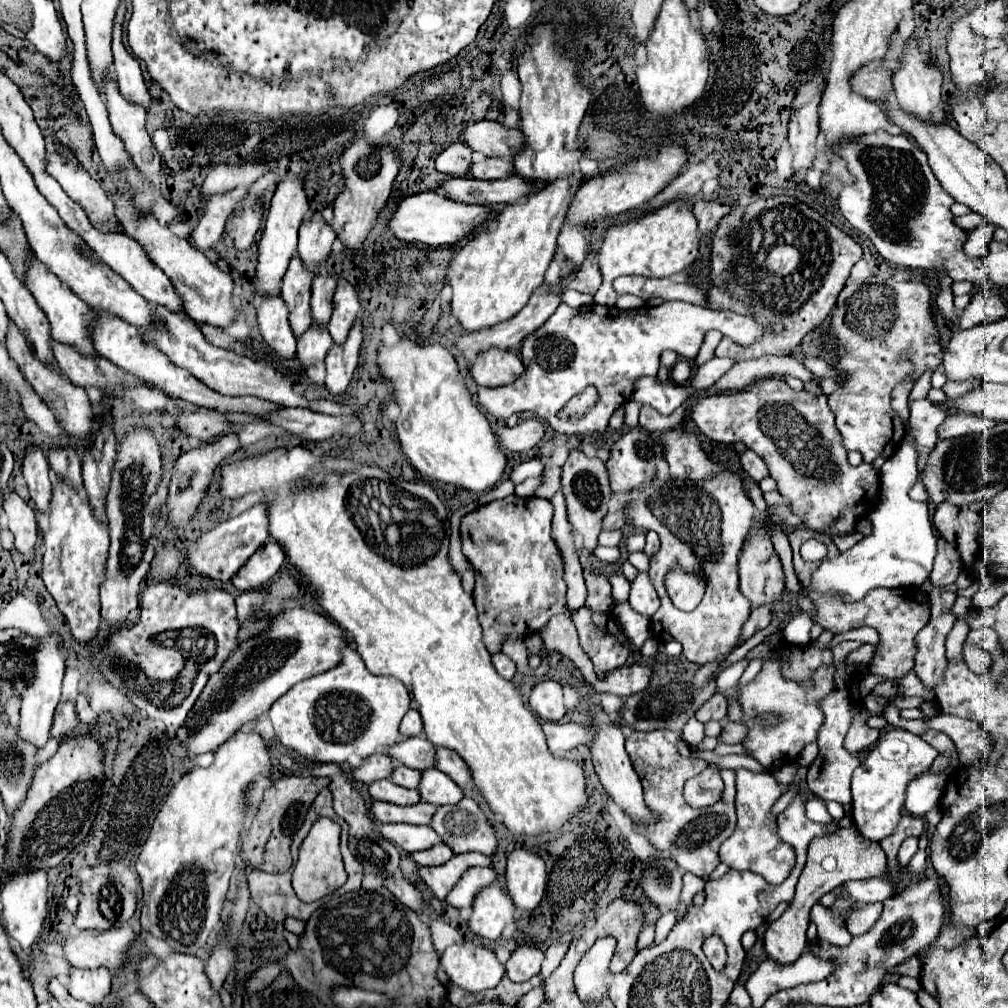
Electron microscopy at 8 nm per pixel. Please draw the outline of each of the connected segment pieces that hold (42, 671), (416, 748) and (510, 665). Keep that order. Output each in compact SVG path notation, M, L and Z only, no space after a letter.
M54 634L52 638L40 638L40 642L42 644L38 644L38 650L34 654L36 678L28 686L28 690L22 694L22 710L20 710L20 726L18 726L18 736L22 736L22 740L26 740L28 744L34 744L38 750L44 748L44 744L50 738L52 718L60 698L60 686L64 676L64 656L58 650L60 638Z
M404 738L402 742L394 744L394 748L386 748L386 754L408 768L426 770L434 768L434 746L424 738Z
M502 652L494 654L494 656L492 656L492 664L494 664L496 672L498 672L502 678L512 680L512 676L514 676L514 672L516 672L516 666L514 666L514 662L512 662L506 654L502 654Z

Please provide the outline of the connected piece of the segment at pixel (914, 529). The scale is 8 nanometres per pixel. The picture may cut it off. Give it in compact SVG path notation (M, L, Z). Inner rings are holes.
M902 442L892 458L880 468L880 496L876 508L868 514L872 522L870 536L864 536L856 546L842 552L834 560L824 560L820 568L812 574L812 584L816 592L836 594L850 600L862 600L872 588L906 588L922 586L930 580L936 542L930 514L926 504L914 502L908 492L916 482L916 450Z

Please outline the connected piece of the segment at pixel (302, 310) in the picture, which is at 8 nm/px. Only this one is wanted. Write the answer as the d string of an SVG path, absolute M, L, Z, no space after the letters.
M298 256L292 258L288 272L282 280L282 300L288 306L288 322L294 336L302 336L312 324L310 316L310 282L312 274L302 266Z

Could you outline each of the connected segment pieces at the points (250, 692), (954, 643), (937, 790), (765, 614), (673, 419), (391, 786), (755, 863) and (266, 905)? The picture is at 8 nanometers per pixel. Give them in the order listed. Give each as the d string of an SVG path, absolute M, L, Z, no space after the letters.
M300 606L282 612L274 618L272 628L258 638L246 640L226 660L220 672L208 680L204 692L190 710L184 728L178 730L178 736L184 740L190 754L216 750L244 724L270 710L270 706L294 684L338 666L342 662L344 646L348 646L346 632L328 616Z
M959 618L956 620L945 642L946 657L949 661L959 662L963 659L962 647L969 630L969 626L963 619Z
M950 768L940 772L940 774L932 774L928 770L922 776L918 776L916 780L912 780L908 784L908 790L906 790L906 810L908 810L908 814L922 818L932 808L938 808L938 802L940 802L940 796L944 792L946 778L948 778L950 772L952 772Z
M770 604L762 606L762 608L752 608L750 618L746 620L746 624L742 628L742 634L740 634L740 642L738 644L746 642L758 630L764 630L770 624L770 620L772 620L772 610L774 610L774 606L770 606Z
M642 406L640 410L640 426L648 432L666 432L666 430L674 430L682 424L684 420L680 420L676 414L670 416L662 416L658 414L654 408L650 406Z
M378 780L378 782L370 784L368 792L374 800L392 802L392 804L398 804L398 806L410 806L410 804L418 804L422 800L418 790L406 790L398 784L394 784L392 780Z
M746 768L736 770L736 812L738 812L738 826L734 834L722 842L720 846L720 862L724 862L730 870L754 870L760 874L768 884L780 884L794 868L794 848L780 840L776 816L772 814L772 806L778 802L782 794L788 792L788 786L778 784L772 772L752 772Z
M254 870L248 874L252 900L266 912L268 918L272 918L278 924L284 924L284 920L290 916L304 922L318 908L316 904L304 904L298 900L298 896L292 890L290 878L292 872L266 874Z

